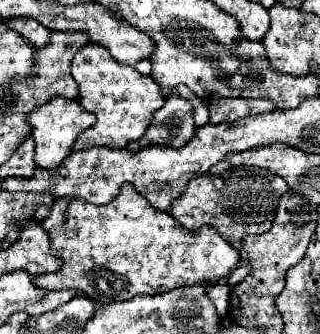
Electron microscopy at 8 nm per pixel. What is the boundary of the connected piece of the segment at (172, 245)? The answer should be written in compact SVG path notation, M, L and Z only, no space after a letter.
M123 184L117 198L109 204L93 206L79 198L71 200L65 212L65 224L49 232L51 254L63 262L57 272L33 276L33 284L43 290L79 290L99 304L125 302L135 294L161 294L179 286L191 286L203 280L223 280L239 262L239 252L211 230L203 226L199 230L183 230L171 214L155 210L131 184Z

